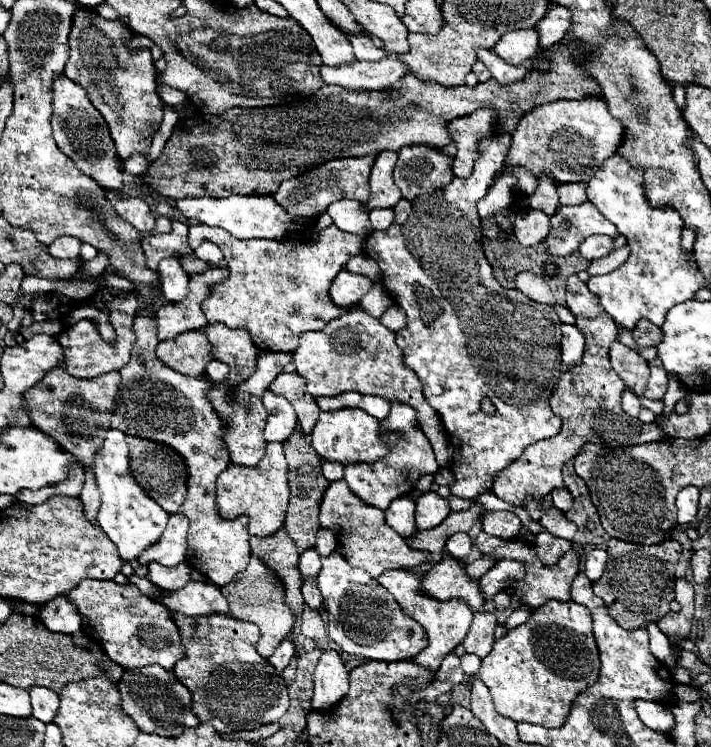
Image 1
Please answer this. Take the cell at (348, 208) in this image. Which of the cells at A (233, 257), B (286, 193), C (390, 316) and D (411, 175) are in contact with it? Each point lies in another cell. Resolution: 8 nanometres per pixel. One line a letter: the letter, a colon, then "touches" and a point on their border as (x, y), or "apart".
A: touches (349, 232)
B: touches (345, 199)
C: apart
D: apart

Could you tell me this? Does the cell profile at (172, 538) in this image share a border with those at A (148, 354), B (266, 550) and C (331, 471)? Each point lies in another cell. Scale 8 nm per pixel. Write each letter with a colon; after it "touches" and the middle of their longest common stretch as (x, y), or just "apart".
A: touches (186, 533)
B: apart
C: apart

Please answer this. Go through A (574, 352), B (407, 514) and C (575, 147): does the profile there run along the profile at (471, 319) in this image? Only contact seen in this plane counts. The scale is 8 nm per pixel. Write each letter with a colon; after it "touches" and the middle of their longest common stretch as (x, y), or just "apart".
A: touches (560, 346)
B: apart
C: touches (495, 179)

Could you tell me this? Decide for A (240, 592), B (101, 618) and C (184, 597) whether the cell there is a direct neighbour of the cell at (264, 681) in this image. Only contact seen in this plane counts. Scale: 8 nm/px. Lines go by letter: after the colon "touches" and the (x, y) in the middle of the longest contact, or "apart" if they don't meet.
A: touches (257, 628)
B: touches (179, 638)
C: touches (198, 614)

